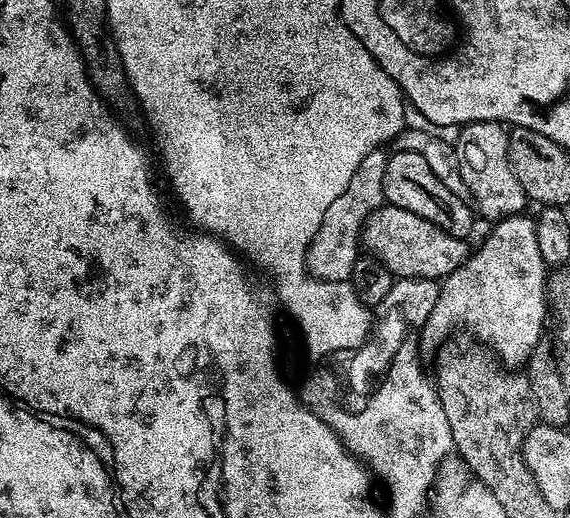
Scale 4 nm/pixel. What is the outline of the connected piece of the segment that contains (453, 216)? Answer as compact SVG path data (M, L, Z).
M395 150L388 155L383 198L386 203L397 206L401 210L409 210L409 214L417 214L433 222L433 226L441 226L441 230L449 234L470 237L472 205L466 200L457 198L457 194L453 194L453 190L449 190L445 182L441 182L441 178L433 174L433 170L429 170L429 162L425 162L421 154Z

